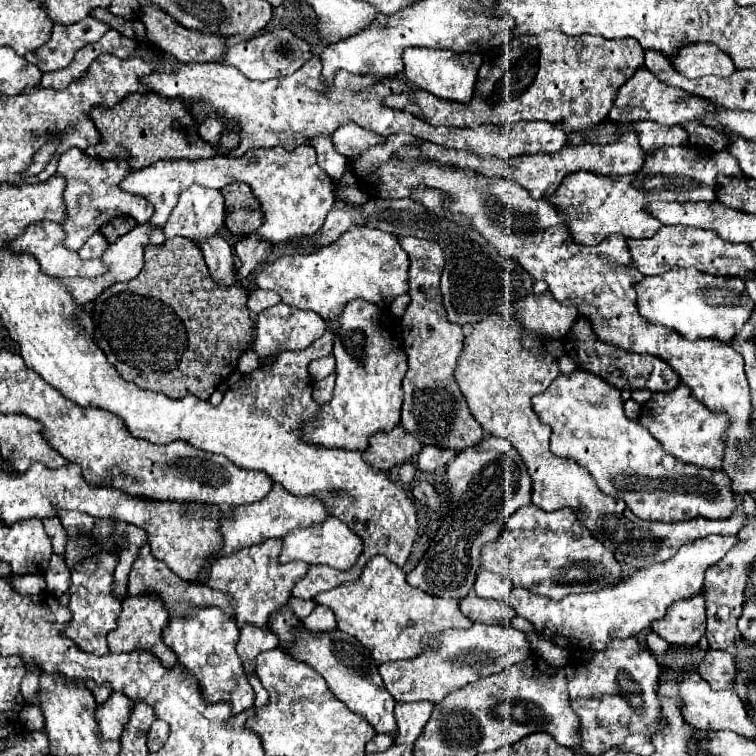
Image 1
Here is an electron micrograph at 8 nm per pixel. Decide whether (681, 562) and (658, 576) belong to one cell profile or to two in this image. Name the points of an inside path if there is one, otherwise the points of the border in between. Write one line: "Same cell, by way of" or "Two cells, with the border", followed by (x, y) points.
Same cell, by way of (667, 571)

